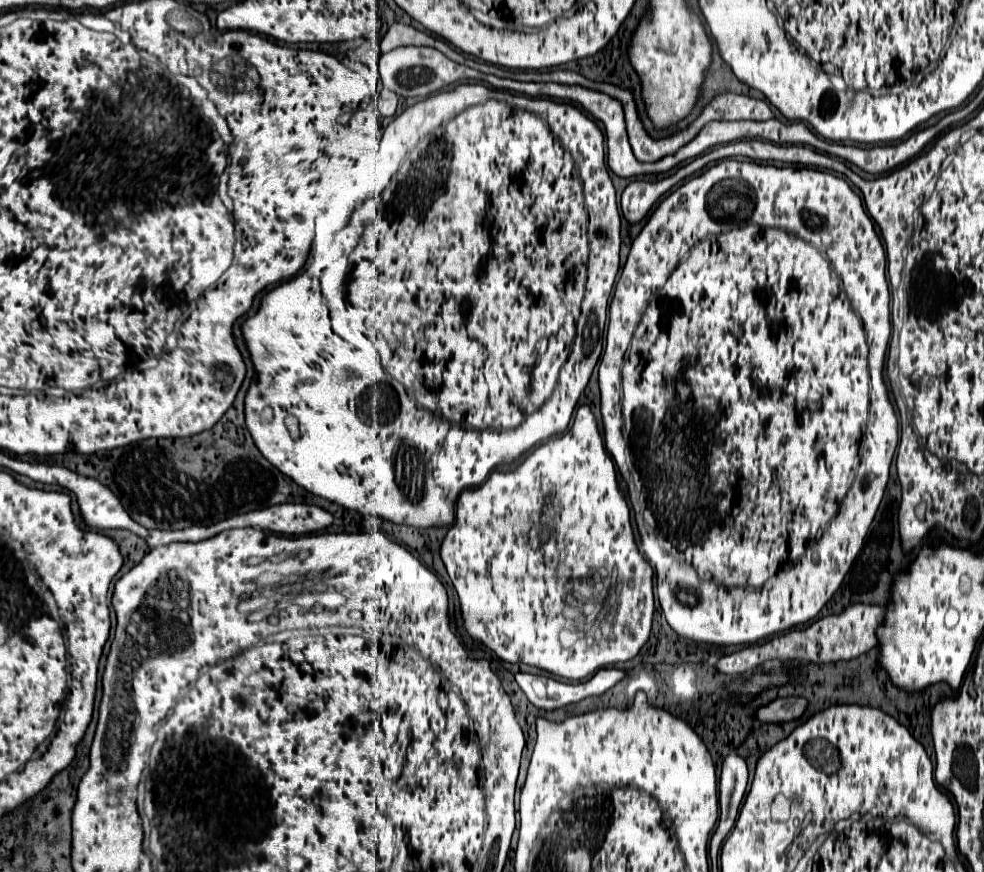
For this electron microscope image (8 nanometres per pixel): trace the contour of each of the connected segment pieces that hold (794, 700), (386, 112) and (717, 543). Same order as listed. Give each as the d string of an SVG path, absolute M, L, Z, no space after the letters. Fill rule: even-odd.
M779 697L767 705L757 707L755 719L759 723L781 723L803 715L807 701L803 697Z
M381 89L379 95L377 95L377 107L381 111L383 117L393 117L395 111L397 111L397 95L389 89Z
M727 159L727 161L721 161L721 163L717 163L717 165L713 165L713 167L709 167L709 169L707 169L707 171L705 171L705 173L701 173L701 175L697 175L697 177L693 177L693 179L689 179L689 181L687 181L687 183L683 183L683 185L681 185L681 187L679 187L679 189L675 189L675 191L673 191L673 193L671 193L671 195L667 195L667 197L665 197L665 199L663 199L663 201L661 201L661 203L659 203L659 205L657 205L657 209L655 209L655 211L653 211L653 213L651 213L651 217L649 217L649 219L647 219L647 223L645 223L645 227L643 227L643 229L641 229L641 233L639 233L639 235L637 235L637 237L635 237L635 241L633 241L633 243L631 243L631 251L629 251L629 257L627 257L627 263L625 263L625 267L623 267L623 273L621 273L621 277L619 277L619 281L617 281L617 287L615 287L615 293L613 293L613 299L611 299L611 302L610 302L610 305L609 305L609 315L608 315L608 329L607 329L607 335L606 335L606 342L607 342L607 343L606 343L606 347L605 347L605 353L603 353L603 357L601 357L601 363L599 363L599 387L601 387L601 415L603 415L603 429L605 429L605 447L607 447L607 451L609 451L609 453L611 453L611 457L613 457L613 461L615 461L615 463L617 463L617 469L619 469L619 473L621 473L621 477L623 477L623 481L625 481L625 483L627 483L627 491L629 491L629 501L631 501L631 507L633 507L633 513L635 513L635 523L637 523L637 531L639 531L639 539L641 539L641 551L643 551L643 555L645 555L645 559L647 559L647 561L649 561L649 563L651 563L651 567L653 567L653 569L655 569L655 575L657 575L657 597L659 597L659 603L661 603L661 609L663 609L663 615L665 615L665 619L667 619L667 623L669 623L669 625L671 625L671 629L673 629L673 631L675 631L675 633L677 633L677 635L681 635L681 637L687 637L687 639L693 639L693 641L701 641L701 643L713 643L713 645L749 645L749 643L757 643L757 641L763 641L763 639L767 639L767 637L769 637L769 635L771 635L771 637L773 637L773 635L777 635L777 633L781 633L781 631L787 631L787 629L793 629L793 627L797 627L797 625L803 625L803 623L807 623L807 621L811 621L811 619L815 619L815 617L817 617L817 615L819 615L819 611L821 611L821 609L823 609L823 607L825 607L825 603L827 603L827 601L829 601L829 599L831 599L831 597L833 597L833 593L835 593L835 591L837 591L837 589L839 589L839 585L841 585L841 583L843 583L843 579L845 579L845 575L847 575L847 571L849 571L849 569L851 569L851 565L853 565L853 561L855 561L855 557L857 557L857 553L859 553L859 551L861 551L861 547L863 547L863 539L865 539L865 535L867 535L867 531L869 531L869 525L871 525L871 521L873 521L873 517L875 517L875 513L877 513L877 507L879 507L879 503L881 503L881 499L883 499L883 493L885 493L885 487L887 487L887 483L888 483L888 481L889 481L889 472L890 472L890 467L891 467L891 463L892 463L892 461L893 461L893 458L894 458L894 455L895 455L895 452L896 452L896 449L897 449L897 447L898 447L898 444L899 444L899 421L898 421L898 416L897 416L897 413L896 413L896 411L895 411L895 406L894 406L894 405L893 405L893 403L892 403L892 401L891 401L891 399L890 399L890 397L889 397L889 394L890 394L890 393L889 393L889 388L888 388L888 385L887 385L887 383L886 383L886 382L885 382L885 375L884 375L884 371L885 371L885 357L887 357L887 349L889 349L889 342L890 342L890 338L891 338L891 331L892 331L892 324L891 324L891 309L890 309L890 303L891 303L891 294L890 294L890 289L889 289L889 283L888 283L888 280L887 280L887 277L886 277L886 264L887 264L887 259L886 259L886 253L885 253L885 249L884 249L884 247L883 247L883 243L881 243L881 239L879 239L879 235L877 235L877 231L875 231L875 225L873 225L873 219L871 219L871 217L869 217L869 215L867 215L867 211L865 211L865 207L863 207L863 203L861 203L861 199L859 199L859 195L857 195L857 193L853 193L853 189L851 189L851 187L849 187L849 185L847 185L847 181L845 181L845 179L841 179L841 177L835 177L835 175L833 175L833 173L831 173L831 172L830 172L830 171L820 171L820 170L817 170L817 169L813 169L813 168L810 168L810 167L795 167L795 166L792 166L792 165L791 165L791 166L789 166L789 167L776 167L776 166L773 166L773 165L757 165L757 163L753 163L753 161L749 161L749 160L746 160L746 161L736 161L736 160L735 160L735 159ZM737 205L753 205L753 213L751 213L751 219L749 219L749 221L745 221L745 223L739 223L739 221L735 221L735 219L733 219L733 217L735 217L735 213L737 213ZM849 491L851 491L851 493L855 493L855 495L853 495L853 497L847 497L847 501L843 501L843 499L845 499L845 495L847 495L847 493L849 493ZM719 493L721 493L721 515L719 515L719 511L717 511L717 501L719 501Z

